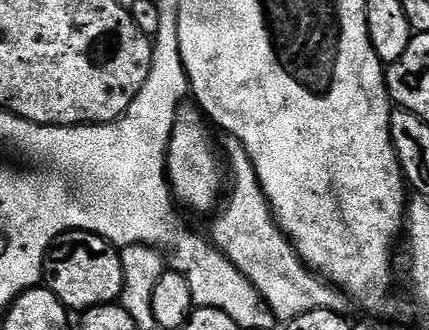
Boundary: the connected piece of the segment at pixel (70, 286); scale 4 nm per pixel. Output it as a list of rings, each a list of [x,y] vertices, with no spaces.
[[[70,230],[52,243],[44,257],[42,282],[72,312],[115,303],[124,287],[120,250],[102,236],[87,234],[85,230]]]

